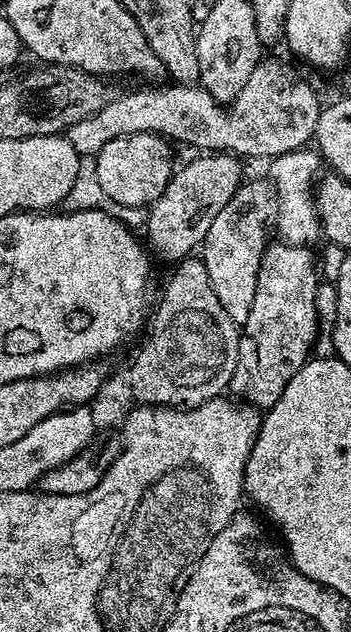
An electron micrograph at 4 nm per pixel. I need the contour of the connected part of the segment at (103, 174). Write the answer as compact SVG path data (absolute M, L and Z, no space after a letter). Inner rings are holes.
M155 133L122 136L108 142L94 160L94 177L103 195L118 206L142 208L154 202L170 182L174 171L174 163L172 164L167 145L169 146L169 143Z

